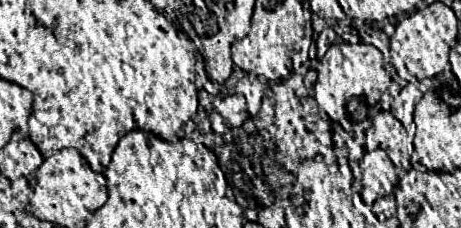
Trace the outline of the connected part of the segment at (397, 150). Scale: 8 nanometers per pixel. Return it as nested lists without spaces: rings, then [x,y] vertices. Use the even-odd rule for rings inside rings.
[[[379,112],[365,134],[365,142],[367,142],[367,150],[381,148],[387,152],[397,176],[396,168],[407,170],[411,164],[415,134],[417,134],[417,126],[413,120],[409,126],[405,126],[391,112]]]

